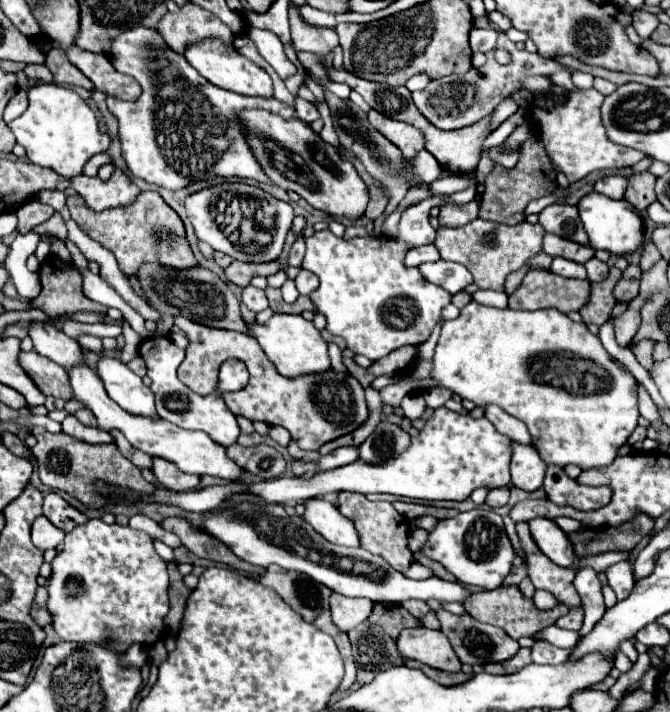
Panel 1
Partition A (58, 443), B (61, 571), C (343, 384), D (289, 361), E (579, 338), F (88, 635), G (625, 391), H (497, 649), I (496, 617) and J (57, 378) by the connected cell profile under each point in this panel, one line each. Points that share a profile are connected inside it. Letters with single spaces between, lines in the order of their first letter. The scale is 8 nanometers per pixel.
A
B F
C
D
E G
H
I
J

